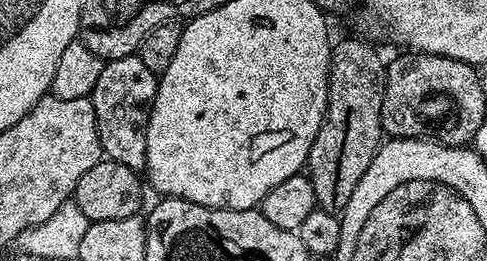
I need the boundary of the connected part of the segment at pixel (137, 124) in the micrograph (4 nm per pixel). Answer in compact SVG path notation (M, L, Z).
M134 53L104 61L101 77L90 96L97 120L97 136L104 155L110 161L125 164L125 168L136 172L147 169L145 140L156 85L156 74L149 72L149 68L141 64L138 53Z

